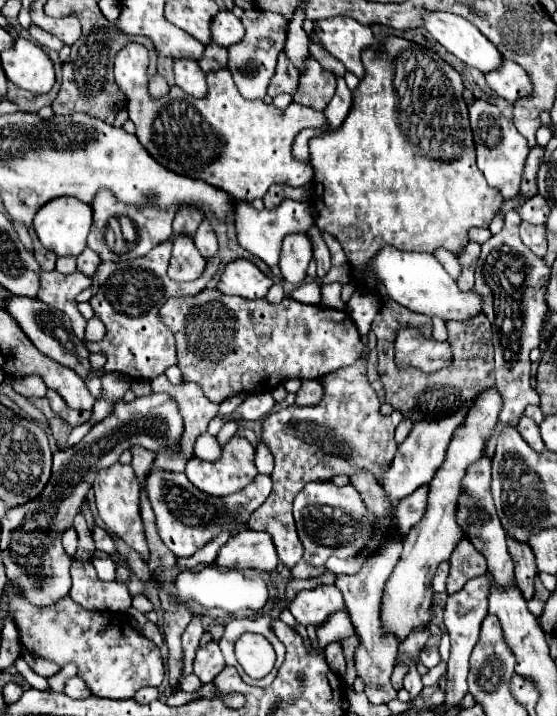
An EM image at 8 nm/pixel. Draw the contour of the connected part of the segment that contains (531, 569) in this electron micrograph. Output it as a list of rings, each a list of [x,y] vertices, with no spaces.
[[[507,537],[507,545],[509,545],[509,553],[515,561],[515,583],[521,589],[523,597],[531,599],[533,597],[533,579],[537,575],[533,551],[531,551],[529,543],[519,543],[517,539],[509,539],[509,537]]]

